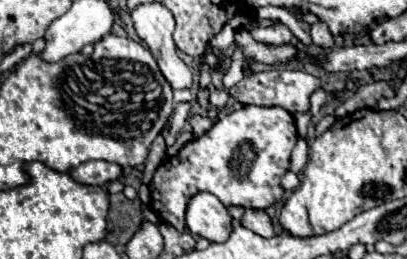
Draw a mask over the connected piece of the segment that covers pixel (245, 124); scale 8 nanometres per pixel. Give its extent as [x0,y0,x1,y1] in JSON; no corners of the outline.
[150,106,298,232]

